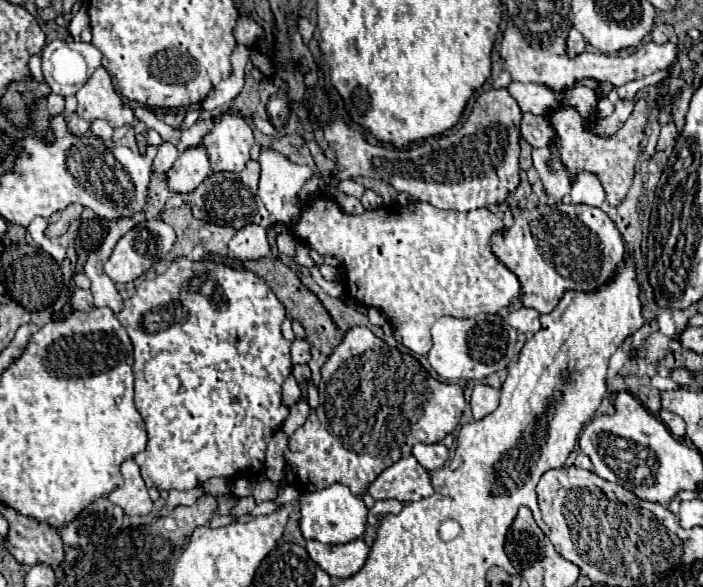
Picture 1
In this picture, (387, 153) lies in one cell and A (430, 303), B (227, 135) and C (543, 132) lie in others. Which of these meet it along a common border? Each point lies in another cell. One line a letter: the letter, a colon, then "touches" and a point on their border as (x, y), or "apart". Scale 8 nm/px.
A: touches (447, 209)
B: apart
C: touches (519, 125)

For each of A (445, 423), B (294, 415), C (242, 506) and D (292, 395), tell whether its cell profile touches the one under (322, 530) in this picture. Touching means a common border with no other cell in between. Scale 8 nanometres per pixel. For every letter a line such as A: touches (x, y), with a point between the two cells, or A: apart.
A: touches (331, 485)
B: apart
C: apart
D: apart

